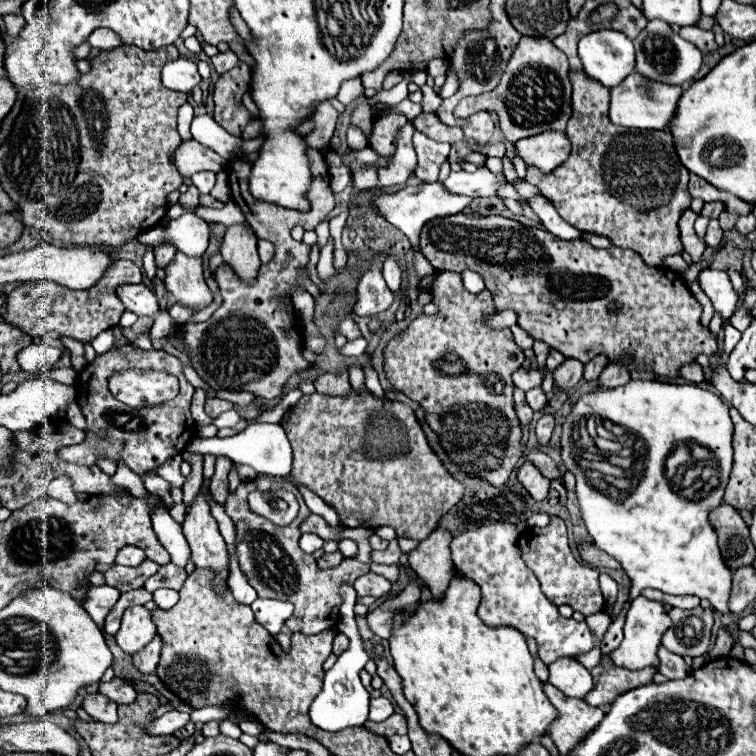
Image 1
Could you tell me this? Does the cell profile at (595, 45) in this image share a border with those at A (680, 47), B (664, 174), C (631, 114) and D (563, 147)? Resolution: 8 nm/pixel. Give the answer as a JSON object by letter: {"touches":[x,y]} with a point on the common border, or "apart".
{"A":{"touches":[635,55]},"B":{"touches":[596,80]},"C":{"touches":[622,80]},"D":"apart"}

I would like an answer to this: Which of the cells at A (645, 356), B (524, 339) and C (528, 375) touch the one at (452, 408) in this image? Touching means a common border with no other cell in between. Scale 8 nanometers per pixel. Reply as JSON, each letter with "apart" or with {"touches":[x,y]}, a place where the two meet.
{"A":{"touches":[492,297]},"B":{"touches":[514,340]},"C":{"touches":[512,378]}}

